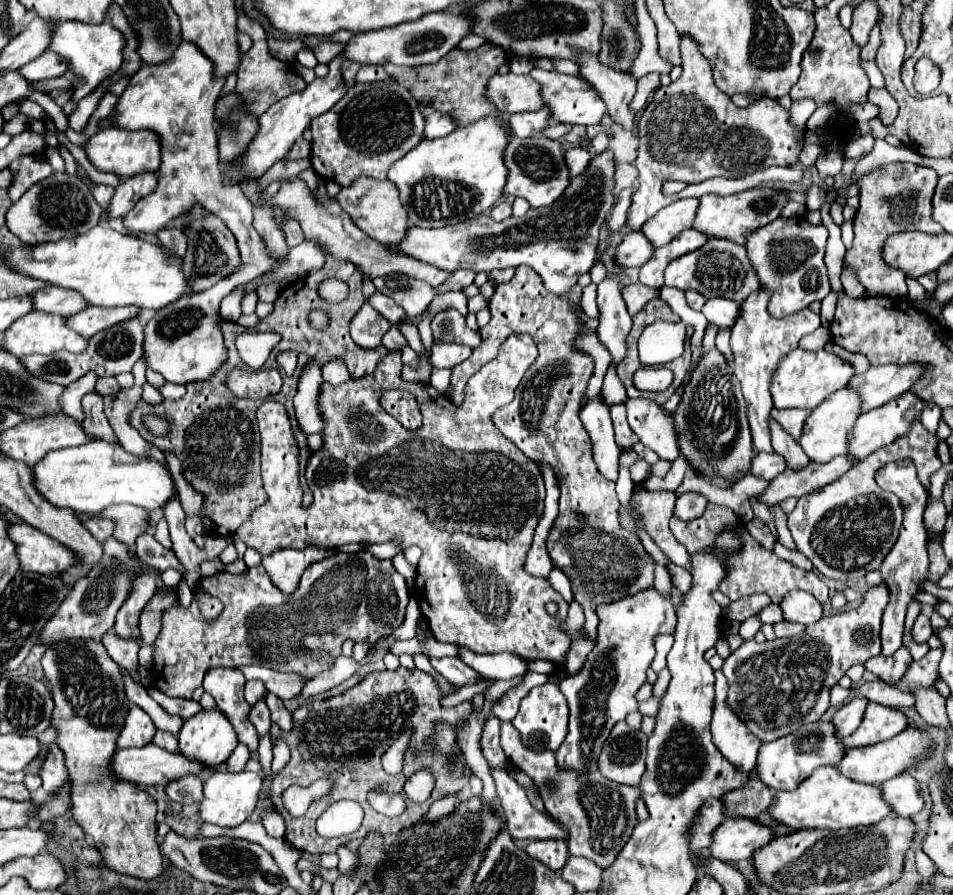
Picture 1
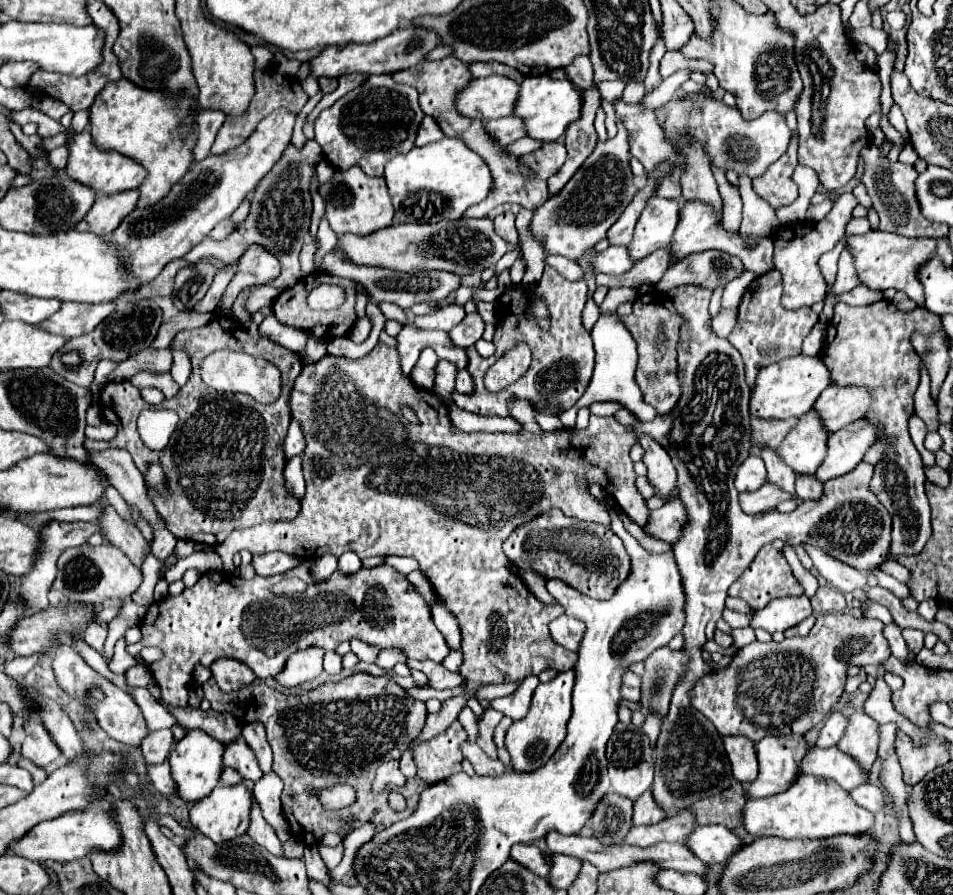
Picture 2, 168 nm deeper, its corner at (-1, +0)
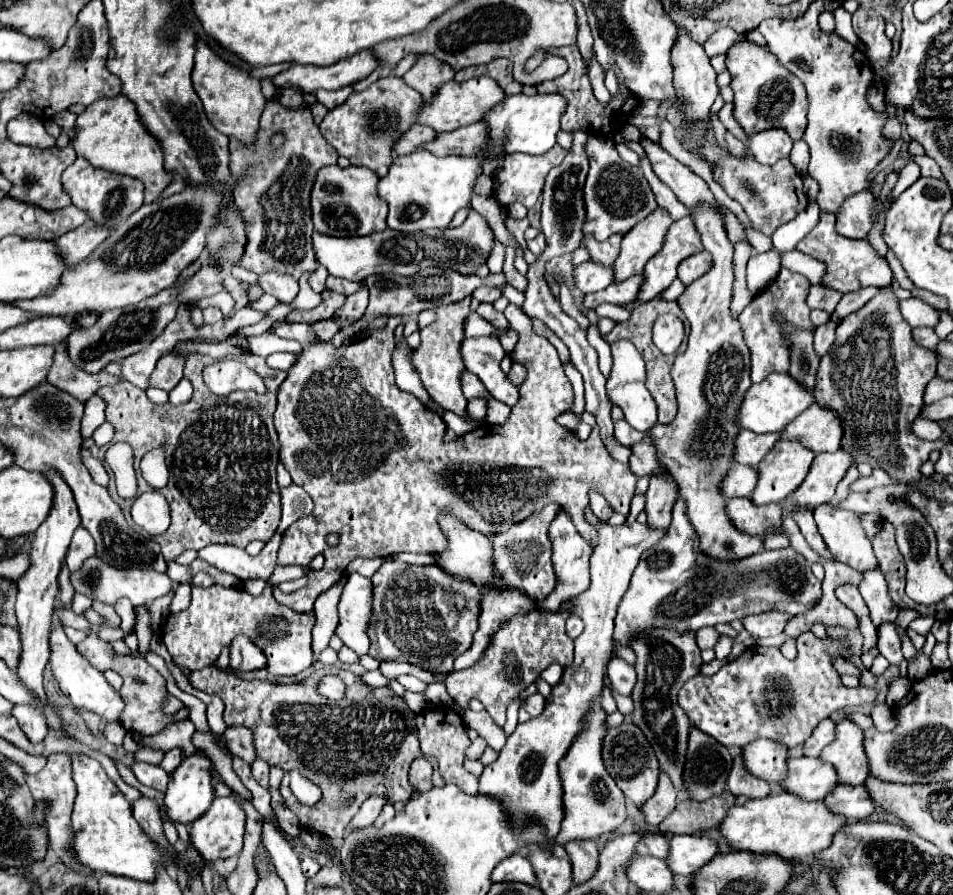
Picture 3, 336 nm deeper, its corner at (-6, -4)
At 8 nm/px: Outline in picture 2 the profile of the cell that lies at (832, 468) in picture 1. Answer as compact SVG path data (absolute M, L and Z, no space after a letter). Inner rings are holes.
M766 482L756 492L742 492L738 496L738 500L740 500L740 508L746 514L760 514L760 512L776 508L776 504L780 504L784 500L790 500L790 496L786 492L782 492L780 488L774 488L772 484Z

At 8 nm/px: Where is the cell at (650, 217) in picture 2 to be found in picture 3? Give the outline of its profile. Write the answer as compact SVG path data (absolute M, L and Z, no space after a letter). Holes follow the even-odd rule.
M655 208L639 224L635 224L633 232L627 232L623 236L621 254L613 264L615 282L643 272L649 258L653 258L661 250L661 244L665 242L665 232L671 224L673 220L669 212L665 208Z

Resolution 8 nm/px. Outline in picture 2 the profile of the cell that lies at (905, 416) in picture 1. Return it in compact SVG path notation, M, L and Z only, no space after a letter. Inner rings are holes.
M856 420L838 432L828 436L828 454L816 476L820 482L828 482L836 476L842 476L856 468L862 462L864 452L876 442L876 424L868 420Z

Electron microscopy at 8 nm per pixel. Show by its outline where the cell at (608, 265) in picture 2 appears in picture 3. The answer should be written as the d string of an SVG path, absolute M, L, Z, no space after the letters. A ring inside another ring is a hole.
M583 262L575 266L575 284L585 294L603 290L609 284L613 284L613 280L615 280L613 266L603 266L595 262Z

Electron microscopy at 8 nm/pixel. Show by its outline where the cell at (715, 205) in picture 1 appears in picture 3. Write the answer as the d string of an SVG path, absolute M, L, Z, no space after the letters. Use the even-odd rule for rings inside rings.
M685 216L671 224L665 244L661 252L657 252L645 266L645 284L639 292L641 302L649 302L657 298L675 278L677 278L677 266L703 250L701 236L691 220L691 216Z

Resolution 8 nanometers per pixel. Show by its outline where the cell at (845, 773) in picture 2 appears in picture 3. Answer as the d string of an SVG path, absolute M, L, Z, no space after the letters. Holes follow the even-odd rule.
M799 756L789 760L789 776L781 786L805 800L821 800L839 786L839 776L833 764L821 758Z

